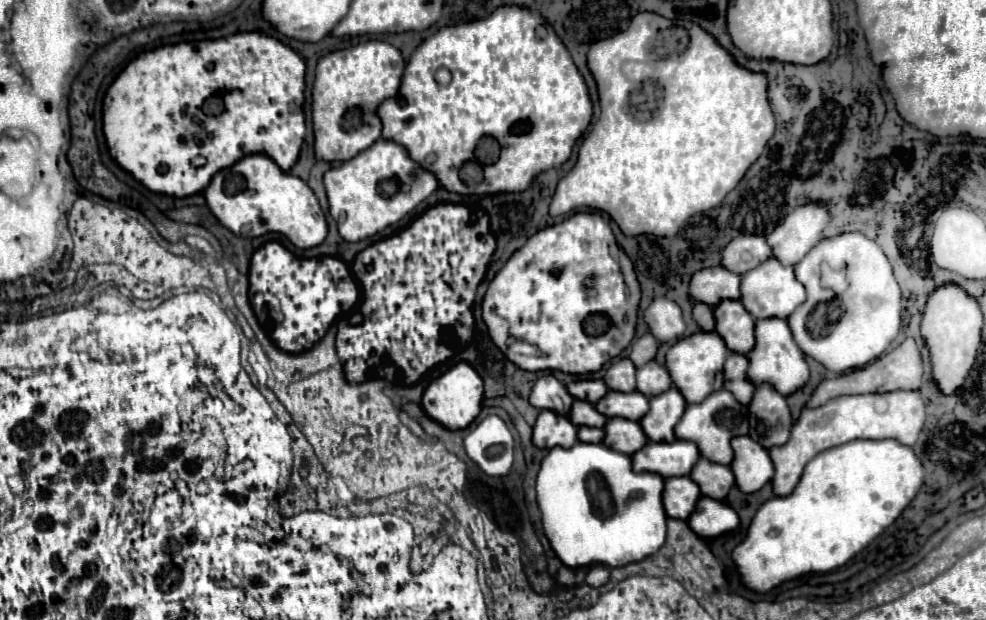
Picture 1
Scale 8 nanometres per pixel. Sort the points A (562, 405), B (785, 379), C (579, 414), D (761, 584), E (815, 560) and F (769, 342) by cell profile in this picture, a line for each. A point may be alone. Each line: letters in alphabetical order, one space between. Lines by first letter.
A
B F
C
D E

